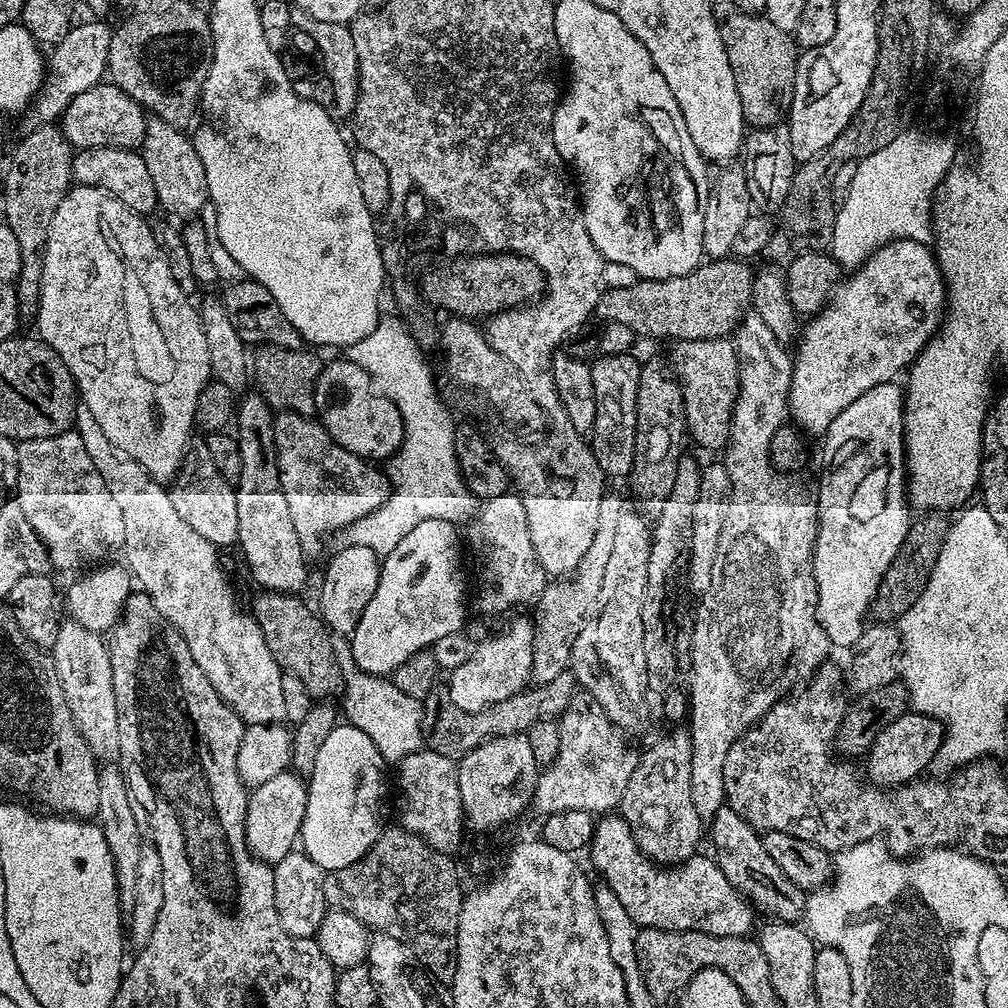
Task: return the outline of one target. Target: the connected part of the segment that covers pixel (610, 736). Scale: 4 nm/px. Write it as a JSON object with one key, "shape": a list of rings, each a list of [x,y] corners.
{"shape":[[[583,690],[577,691],[575,695],[573,695],[572,699],[568,701],[567,708],[565,708],[558,717],[558,727],[560,730],[560,733],[558,734],[558,754],[554,758],[554,762],[550,765],[547,765],[547,767],[545,767],[543,771],[537,775],[536,789],[532,795],[531,807],[533,809],[537,808],[537,810],[540,811],[539,815],[541,817],[546,817],[550,814],[558,814],[562,810],[586,810],[587,812],[593,814],[608,814],[613,810],[619,809],[621,807],[623,792],[627,790],[627,783],[630,781],[630,776],[634,774],[634,770],[638,766],[637,750],[635,752],[634,749],[627,748],[627,746],[619,740],[621,737],[618,735],[618,730],[606,718],[606,714],[602,710],[600,703],[598,703],[598,701],[596,701],[595,698],[590,695],[590,693]]]}

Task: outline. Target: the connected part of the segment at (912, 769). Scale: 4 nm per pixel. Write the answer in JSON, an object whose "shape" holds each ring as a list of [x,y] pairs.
{"shape":[[[909,710],[903,716],[894,718],[894,722],[890,722],[890,726],[886,726],[886,730],[882,730],[882,734],[874,738],[863,761],[863,771],[867,779],[877,786],[911,784],[927,773],[924,771],[927,770],[928,763],[936,760],[943,741],[944,725],[940,721]]]}

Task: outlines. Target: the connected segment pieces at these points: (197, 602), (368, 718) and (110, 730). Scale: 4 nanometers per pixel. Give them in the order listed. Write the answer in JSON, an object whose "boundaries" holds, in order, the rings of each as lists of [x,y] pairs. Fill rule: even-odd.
{"boundaries":[[[[80,406],[76,410],[74,430],[82,438],[86,452],[90,454],[90,462],[94,462],[94,470],[102,474],[102,482],[110,486],[110,494],[114,494],[114,502],[122,509],[122,519],[126,522],[126,542],[122,549],[123,563],[134,577],[139,591],[142,591],[158,606],[158,614],[166,618],[186,638],[186,646],[190,646],[190,654],[194,654],[194,662],[206,678],[218,690],[218,694],[236,712],[245,725],[249,724],[284,724],[286,721],[286,705],[282,699],[282,678],[284,672],[280,663],[273,658],[268,643],[264,640],[262,630],[247,611],[236,605],[236,596],[232,593],[232,584],[220,565],[218,549],[215,544],[206,542],[202,534],[198,534],[174,510],[174,502],[170,502],[168,488],[148,475],[148,471],[126,450],[118,450],[106,434],[102,434],[102,426],[94,422],[94,414]]],[[[337,639],[332,649],[344,679],[342,697],[344,696],[344,712],[348,715],[347,723],[362,730],[362,734],[366,734],[366,738],[370,738],[370,742],[378,746],[385,762],[399,762],[410,754],[421,751],[425,743],[426,720],[426,716],[420,713],[421,701],[406,698],[406,694],[402,694],[402,690],[398,690],[398,686],[394,686],[391,679],[367,676],[354,662],[352,645],[347,639]]],[[[68,618],[60,625],[50,655],[62,682],[62,694],[66,694],[70,714],[92,755],[100,762],[115,761],[119,754],[118,706],[114,702],[114,674],[110,670],[108,640],[101,633]]]]}

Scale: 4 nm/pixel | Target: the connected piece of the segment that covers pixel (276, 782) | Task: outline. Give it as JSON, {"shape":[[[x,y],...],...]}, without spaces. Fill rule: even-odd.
{"shape":[[[289,770],[270,778],[270,782],[262,782],[251,789],[246,810],[246,838],[248,849],[252,855],[266,864],[276,865],[286,854],[294,850],[300,839],[300,827],[306,814],[308,786],[303,776],[297,776]]]}

